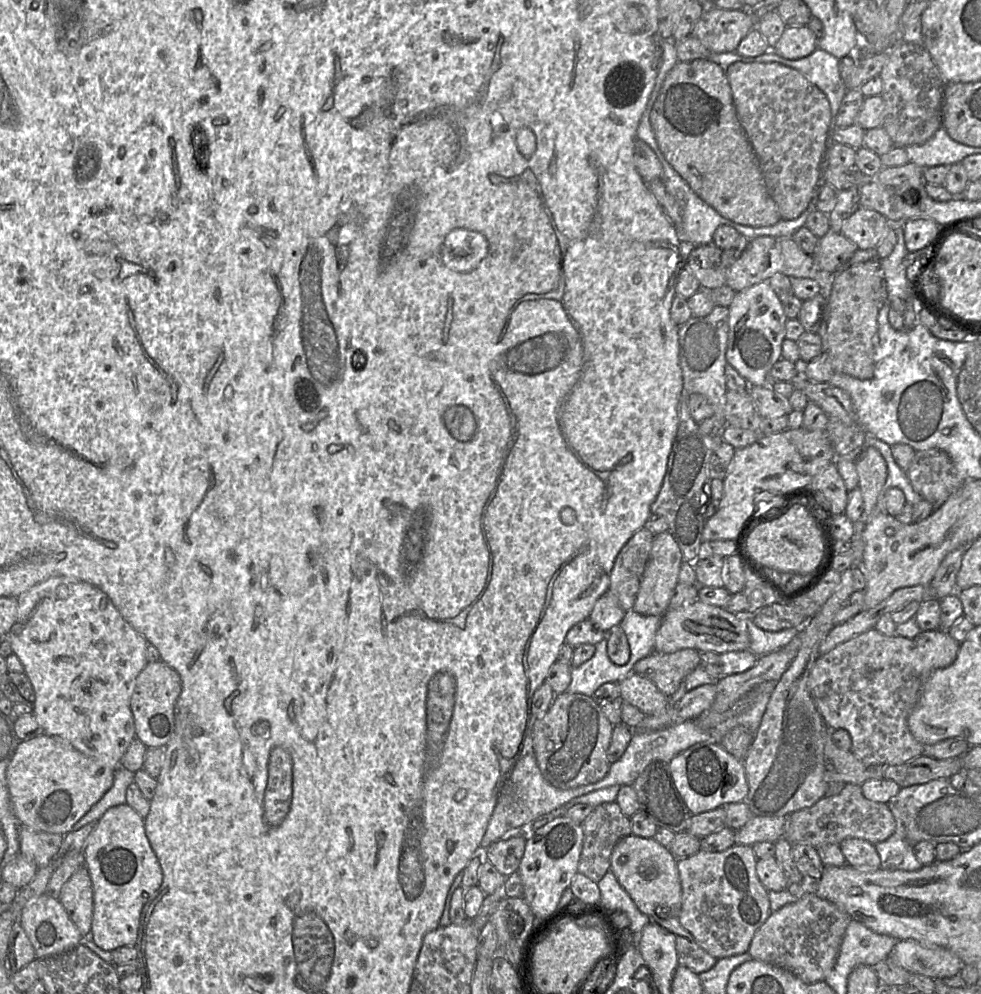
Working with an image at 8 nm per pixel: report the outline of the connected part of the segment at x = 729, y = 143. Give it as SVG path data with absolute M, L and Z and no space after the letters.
M706 59L678 61L665 77L650 123L668 163L721 216L751 227L772 226L782 219L737 117L726 71L718 64Z

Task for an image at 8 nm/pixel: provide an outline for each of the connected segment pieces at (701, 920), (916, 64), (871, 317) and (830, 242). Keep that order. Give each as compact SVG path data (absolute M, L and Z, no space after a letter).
M735 844L721 851L699 850L692 856L677 859L682 899L678 920L696 943L716 959L746 953L756 931L771 914L768 891L756 873L757 858L749 845Z
M901 41L883 53L888 53L889 58L879 75L883 82L880 95L885 104L882 128L895 147L921 145L942 126L946 81L924 46Z
M881 259L858 263L841 272L833 281L827 303L827 350L835 373L864 380L874 374L874 354L879 344L878 313L887 300Z
M830 230L819 238L812 256L823 271L835 271L847 262L857 249L858 247L841 233Z

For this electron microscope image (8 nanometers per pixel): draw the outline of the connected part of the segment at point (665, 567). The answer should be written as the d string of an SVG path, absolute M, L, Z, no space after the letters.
M668 531L654 535L649 560L643 572L632 610L641 615L662 617L668 609L671 596L678 584L678 575L682 562L681 550Z

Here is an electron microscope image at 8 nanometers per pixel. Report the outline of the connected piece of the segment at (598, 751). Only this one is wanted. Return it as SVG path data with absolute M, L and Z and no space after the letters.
M568 692L556 695L548 711L533 724L532 748L544 779L557 789L569 790L604 778L611 766L607 751L613 729L592 697Z

